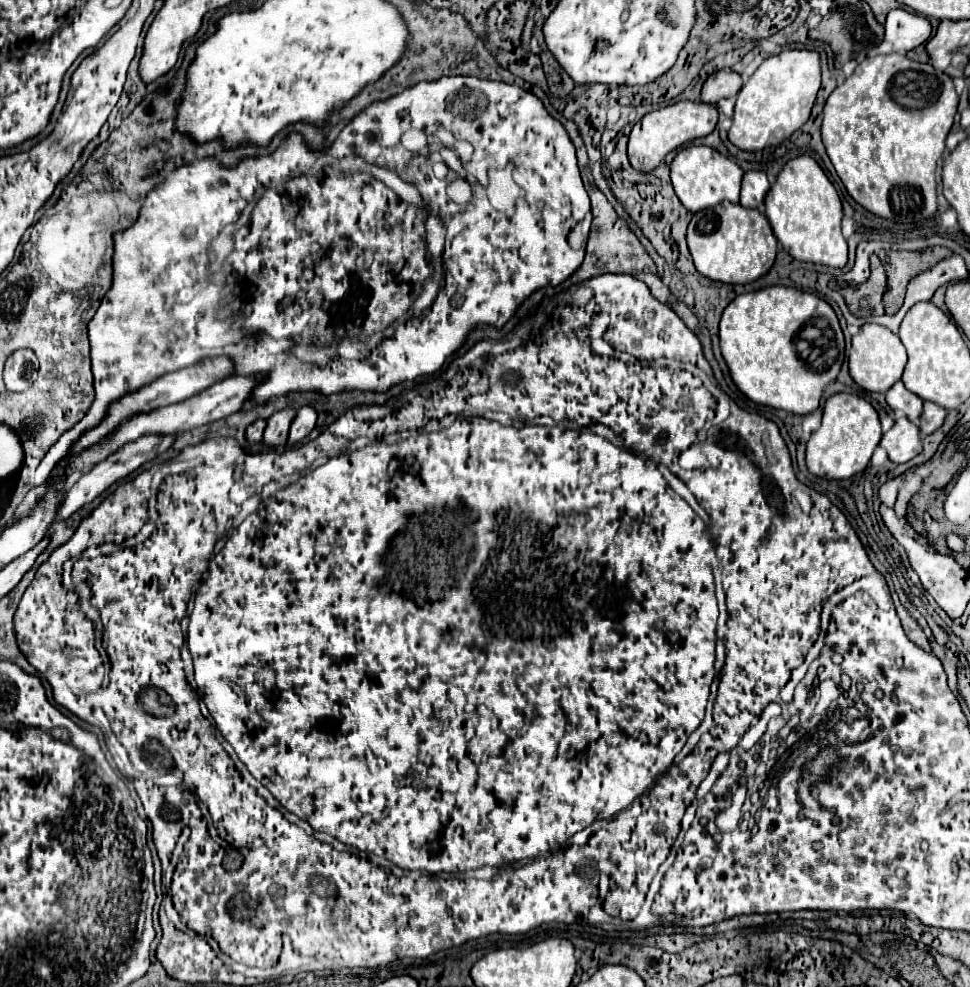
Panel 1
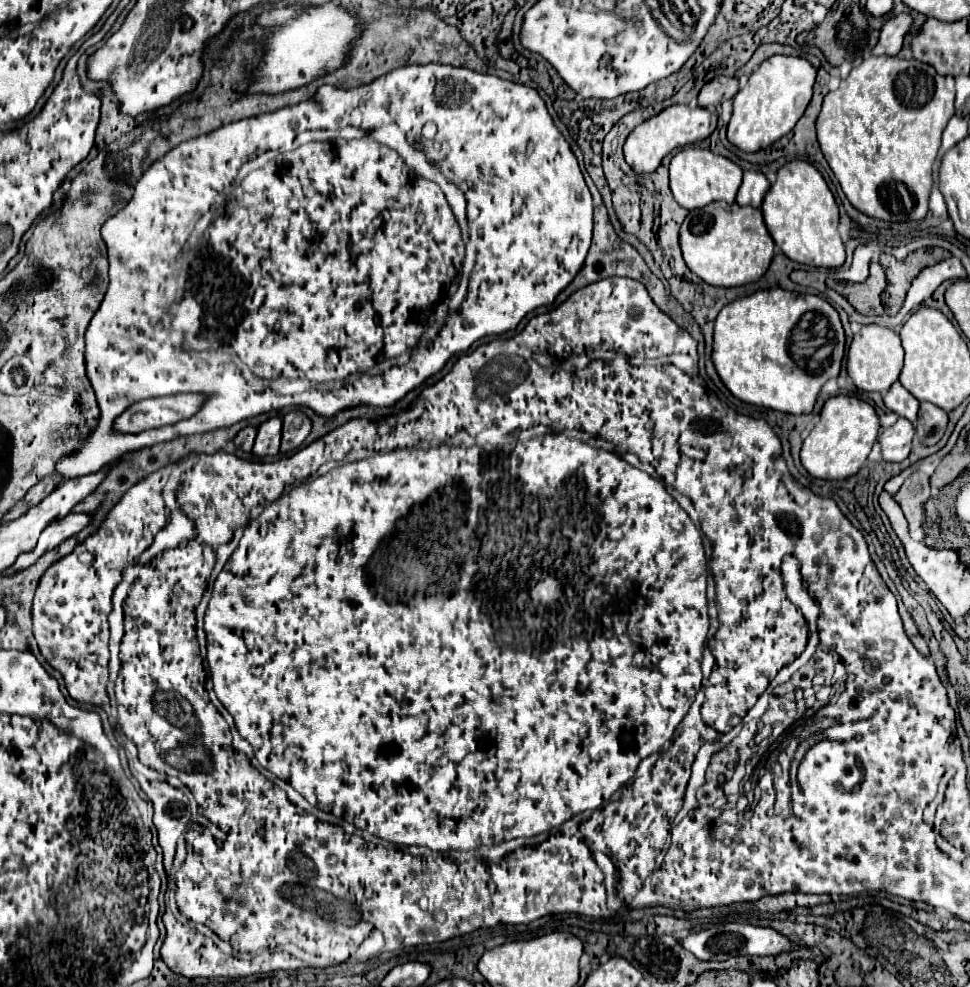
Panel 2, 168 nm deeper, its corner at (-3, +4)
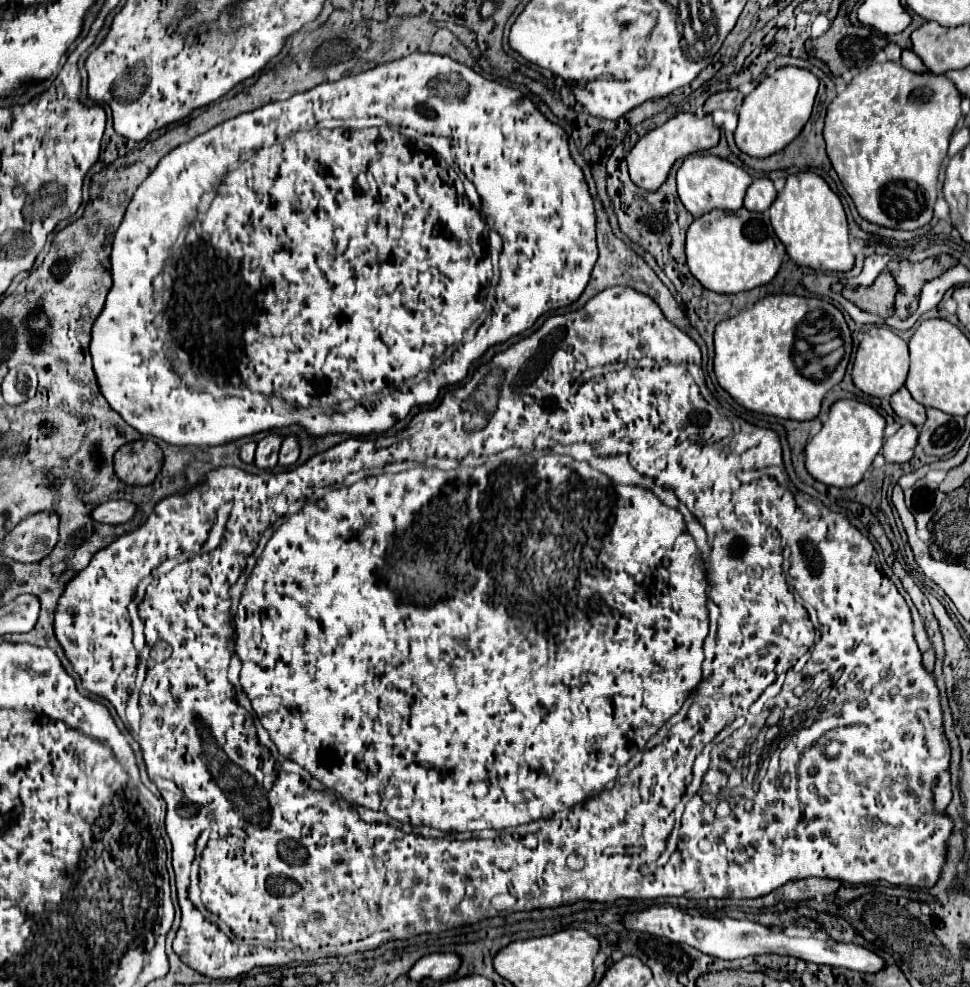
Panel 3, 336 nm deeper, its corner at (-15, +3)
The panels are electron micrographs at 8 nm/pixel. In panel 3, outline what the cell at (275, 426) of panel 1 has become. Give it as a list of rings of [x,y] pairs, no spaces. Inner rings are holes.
[[[268,433],[256,449],[256,459],[254,463],[260,469],[272,469],[278,463],[278,455],[280,455],[280,445],[282,445],[282,437],[278,433]]]

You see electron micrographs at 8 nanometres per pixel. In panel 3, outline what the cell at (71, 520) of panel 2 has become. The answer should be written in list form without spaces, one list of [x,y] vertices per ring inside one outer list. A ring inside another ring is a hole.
[[[108,501],[98,505],[90,517],[96,523],[106,523],[106,525],[118,525],[118,523],[126,523],[128,519],[132,519],[136,513],[136,505],[130,501]]]

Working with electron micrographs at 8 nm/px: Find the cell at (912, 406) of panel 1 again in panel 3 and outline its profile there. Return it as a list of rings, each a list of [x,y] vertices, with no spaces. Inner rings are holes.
[[[906,387],[898,389],[890,397],[890,405],[892,405],[894,413],[900,419],[906,419],[906,421],[914,423],[918,429],[924,425],[924,421],[926,421],[926,407],[920,405],[916,399],[912,399],[912,395],[910,395],[910,391]]]

